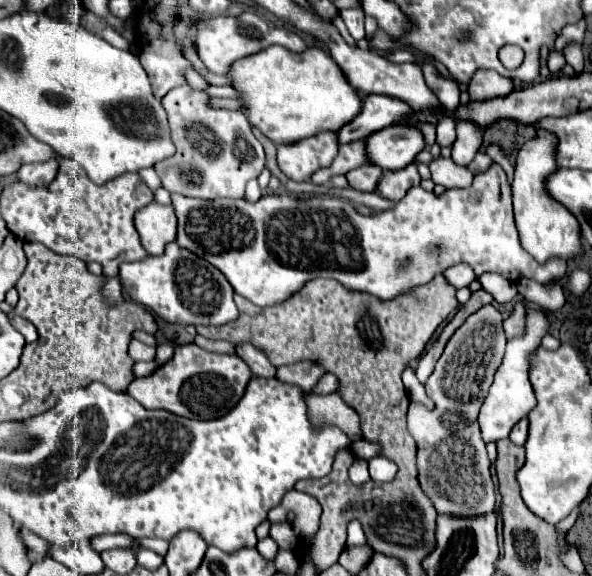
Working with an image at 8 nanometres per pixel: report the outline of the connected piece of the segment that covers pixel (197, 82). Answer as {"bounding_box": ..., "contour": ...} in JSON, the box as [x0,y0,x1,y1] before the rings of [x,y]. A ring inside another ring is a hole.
{"bounding_box":[186,67,210,91],"contour":[[[192,67],[186,71],[186,79],[188,79],[188,83],[190,83],[190,87],[194,87],[194,89],[200,89],[200,91],[204,91],[204,89],[208,89],[210,87],[210,83],[202,77],[202,75],[198,75]]]}

